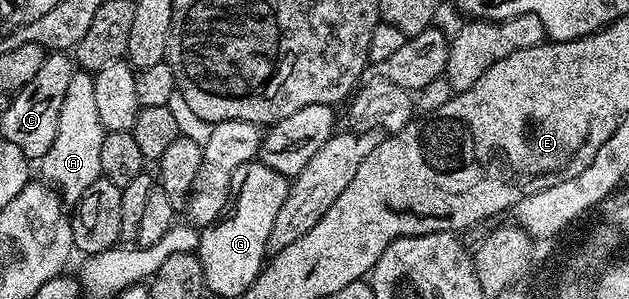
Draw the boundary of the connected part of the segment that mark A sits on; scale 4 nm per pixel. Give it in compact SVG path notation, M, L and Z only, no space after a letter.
M81 68L75 69L72 80L64 91L64 104L60 104L56 140L52 140L52 148L48 148L48 152L40 160L41 177L60 192L63 203L78 203L80 196L84 196L88 189L88 184L102 177L100 144L104 144L106 133L108 132L100 124L100 115L96 109L94 74Z

